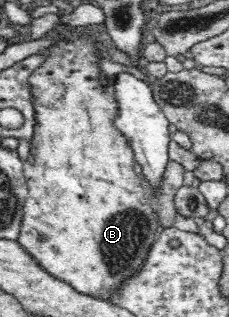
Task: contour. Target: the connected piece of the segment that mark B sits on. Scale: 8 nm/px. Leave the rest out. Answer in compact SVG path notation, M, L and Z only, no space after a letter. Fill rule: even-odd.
M54 27L42 39L49 39L52 43L50 43L50 47L44 47L42 52L35 54L44 57L44 62L28 77L32 106L34 106L35 125L32 140L28 143L32 158L23 162L23 174L27 181L28 196L24 201L22 227L17 240L35 261L40 263L46 272L50 273L50 276L69 283L80 293L107 299L107 296L112 293L112 289L116 289L126 277L143 267L148 249L158 239L158 229L160 229L161 224L158 223L158 218L150 207L147 191L140 184L141 178L134 172L134 164L137 161L130 140L116 128L119 109L117 109L118 104L113 88L113 75L104 74L100 68L100 59L103 56L101 54L104 54L101 51L102 44L86 35L86 29L72 29L71 27L60 29Z

